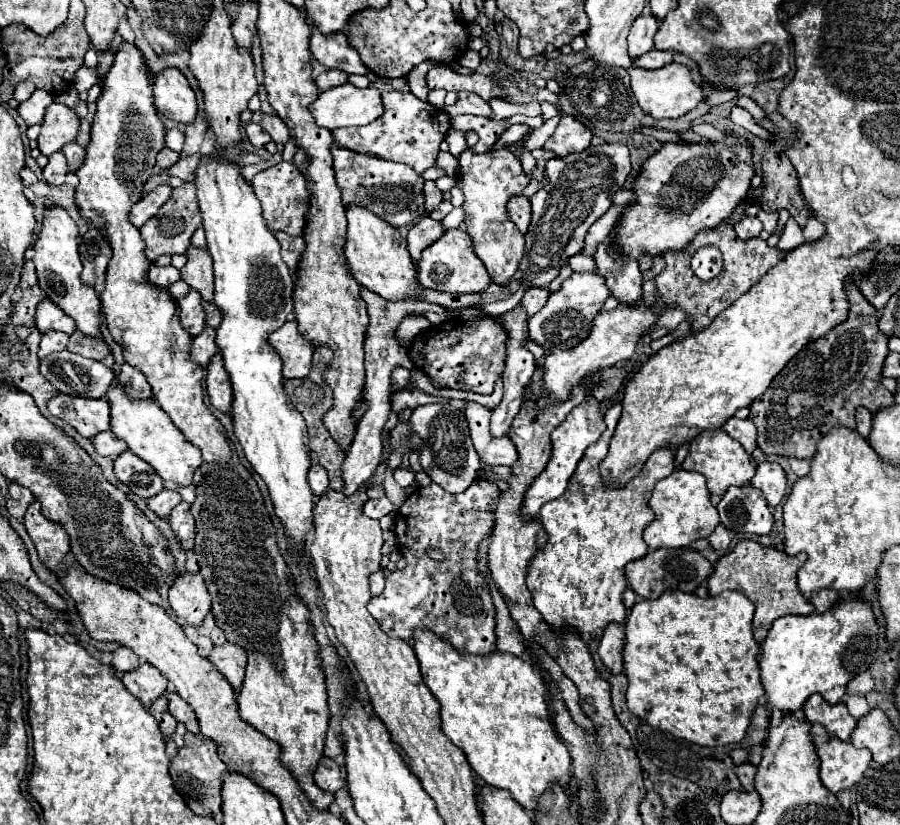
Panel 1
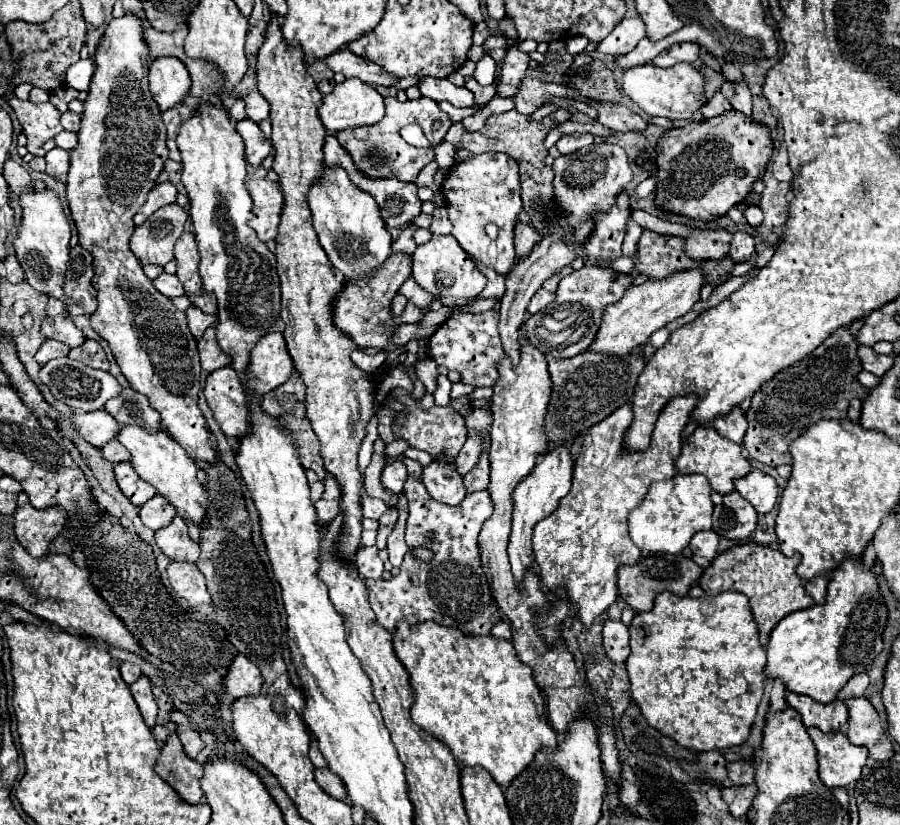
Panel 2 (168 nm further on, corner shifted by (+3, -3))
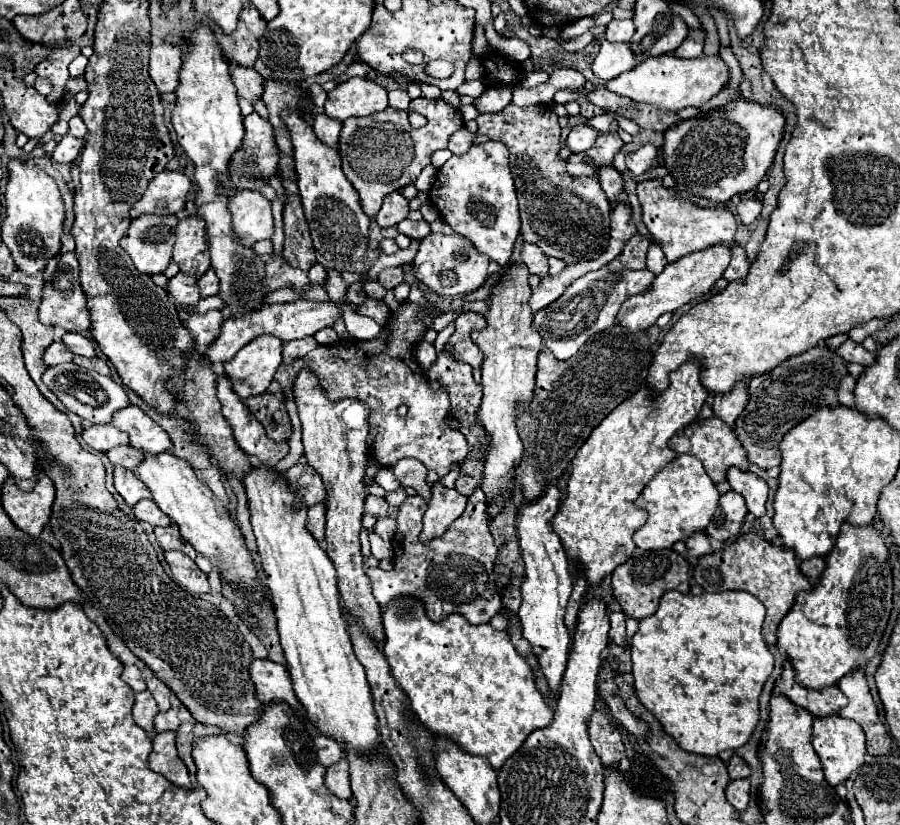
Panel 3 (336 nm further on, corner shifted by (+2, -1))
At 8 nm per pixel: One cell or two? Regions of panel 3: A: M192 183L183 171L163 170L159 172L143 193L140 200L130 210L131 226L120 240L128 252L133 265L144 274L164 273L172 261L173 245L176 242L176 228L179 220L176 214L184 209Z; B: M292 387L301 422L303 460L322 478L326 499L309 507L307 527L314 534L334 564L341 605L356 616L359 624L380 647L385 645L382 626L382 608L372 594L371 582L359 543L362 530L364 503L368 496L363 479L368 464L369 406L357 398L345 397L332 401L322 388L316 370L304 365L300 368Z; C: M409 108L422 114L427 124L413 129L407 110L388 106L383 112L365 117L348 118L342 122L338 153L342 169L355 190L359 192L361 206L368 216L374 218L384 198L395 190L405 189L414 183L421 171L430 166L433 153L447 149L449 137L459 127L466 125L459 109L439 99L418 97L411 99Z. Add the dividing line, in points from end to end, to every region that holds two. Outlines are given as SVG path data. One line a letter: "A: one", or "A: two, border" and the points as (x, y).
A: two, border (175, 215), (142, 213), (132, 219)
B: two, border (325, 501), (326, 513), (323, 544)
C: one

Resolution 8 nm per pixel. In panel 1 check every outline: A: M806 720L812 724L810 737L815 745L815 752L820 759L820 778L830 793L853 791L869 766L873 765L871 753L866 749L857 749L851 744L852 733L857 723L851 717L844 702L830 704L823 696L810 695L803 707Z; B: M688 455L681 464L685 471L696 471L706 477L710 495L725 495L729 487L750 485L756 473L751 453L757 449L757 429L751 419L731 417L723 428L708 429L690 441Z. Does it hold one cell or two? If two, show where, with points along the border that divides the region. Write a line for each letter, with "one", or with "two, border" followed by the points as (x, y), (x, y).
A: two, border (812, 724), (818, 723), (833, 736), (850, 742)
B: two, border (722, 430), (734, 438), (750, 454)

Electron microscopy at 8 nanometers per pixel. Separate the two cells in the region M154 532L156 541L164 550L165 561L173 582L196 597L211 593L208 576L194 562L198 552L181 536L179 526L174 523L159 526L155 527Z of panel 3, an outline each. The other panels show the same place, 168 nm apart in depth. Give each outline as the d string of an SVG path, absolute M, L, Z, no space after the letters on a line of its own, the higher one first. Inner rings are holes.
M168 524L168 526L155 527L156 541L159 542L159 546L167 552L169 550L177 550L178 552L183 552L188 558L196 559L198 552L195 551L192 544L186 542L186 540L181 536L179 531L179 526L176 524Z
M169 550L164 552L164 555L166 564L170 569L170 578L180 588L196 597L211 593L208 576L199 569L193 559L177 550Z

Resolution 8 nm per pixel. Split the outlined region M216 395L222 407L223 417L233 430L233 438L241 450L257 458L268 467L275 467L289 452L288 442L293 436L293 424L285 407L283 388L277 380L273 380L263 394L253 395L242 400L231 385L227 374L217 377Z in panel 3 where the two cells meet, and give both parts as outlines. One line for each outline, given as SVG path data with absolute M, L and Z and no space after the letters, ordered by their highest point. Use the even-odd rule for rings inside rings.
M227 374L217 377L216 395L222 407L223 417L233 430L233 438L241 450L257 458L268 467L275 467L289 452L286 442L275 442L267 436L267 431L251 413L244 400L231 385Z
M273 380L265 393L246 398L244 405L261 422L271 440L288 443L294 430L283 395L281 384Z

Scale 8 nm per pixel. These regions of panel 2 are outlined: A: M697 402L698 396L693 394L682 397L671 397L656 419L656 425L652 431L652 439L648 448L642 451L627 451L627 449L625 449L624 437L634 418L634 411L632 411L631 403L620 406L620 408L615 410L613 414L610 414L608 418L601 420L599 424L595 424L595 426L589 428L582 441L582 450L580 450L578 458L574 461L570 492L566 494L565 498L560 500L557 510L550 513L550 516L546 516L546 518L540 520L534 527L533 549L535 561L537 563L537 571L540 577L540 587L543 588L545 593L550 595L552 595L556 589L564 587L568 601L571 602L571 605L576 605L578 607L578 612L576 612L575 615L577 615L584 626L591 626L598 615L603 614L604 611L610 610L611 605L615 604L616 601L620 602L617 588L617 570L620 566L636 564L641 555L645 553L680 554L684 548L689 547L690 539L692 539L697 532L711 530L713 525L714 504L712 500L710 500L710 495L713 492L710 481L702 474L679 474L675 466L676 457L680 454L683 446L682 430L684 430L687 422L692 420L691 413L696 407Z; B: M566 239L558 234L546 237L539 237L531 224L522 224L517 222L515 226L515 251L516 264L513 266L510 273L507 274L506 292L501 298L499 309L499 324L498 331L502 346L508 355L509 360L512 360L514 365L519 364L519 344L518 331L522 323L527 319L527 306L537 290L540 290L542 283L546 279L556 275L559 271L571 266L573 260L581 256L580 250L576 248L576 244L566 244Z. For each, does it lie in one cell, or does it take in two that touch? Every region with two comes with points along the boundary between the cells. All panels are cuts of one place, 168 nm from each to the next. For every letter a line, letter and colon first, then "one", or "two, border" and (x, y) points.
A: two, border (677, 473), (668, 479), (656, 480), (627, 517), (629, 538), (642, 553)
B: two, border (540, 238), (527, 255), (517, 260)

